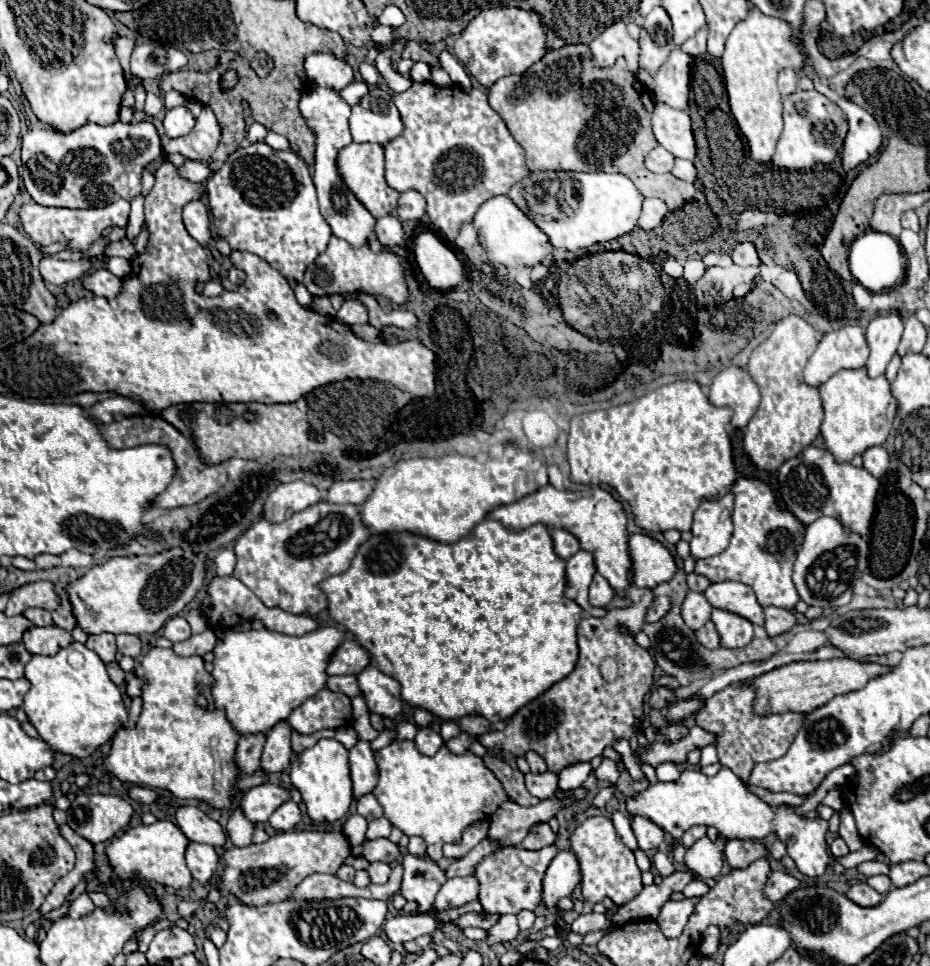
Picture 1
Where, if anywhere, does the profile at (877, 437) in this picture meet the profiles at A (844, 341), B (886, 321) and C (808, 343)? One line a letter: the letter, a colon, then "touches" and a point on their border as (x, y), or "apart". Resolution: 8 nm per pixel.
A: touches (840, 370)
B: touches (872, 376)
C: touches (823, 411)

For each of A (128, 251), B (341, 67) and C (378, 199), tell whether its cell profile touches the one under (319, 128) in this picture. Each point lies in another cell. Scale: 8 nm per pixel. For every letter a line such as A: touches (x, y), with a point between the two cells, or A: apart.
A: apart
B: touches (325, 86)
C: touches (348, 186)

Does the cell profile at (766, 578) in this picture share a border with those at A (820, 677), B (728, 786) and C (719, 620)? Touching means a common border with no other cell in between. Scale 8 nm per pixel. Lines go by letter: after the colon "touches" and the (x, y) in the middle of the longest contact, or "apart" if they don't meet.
A: apart
B: apart
C: apart

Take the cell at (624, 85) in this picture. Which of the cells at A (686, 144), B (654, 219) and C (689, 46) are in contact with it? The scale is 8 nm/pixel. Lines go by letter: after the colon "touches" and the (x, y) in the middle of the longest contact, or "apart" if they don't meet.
A: touches (650, 122)
B: touches (660, 199)
C: apart

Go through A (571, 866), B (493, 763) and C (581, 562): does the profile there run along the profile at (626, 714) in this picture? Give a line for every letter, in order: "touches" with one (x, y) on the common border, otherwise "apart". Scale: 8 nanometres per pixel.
A: apart
B: touches (499, 756)
C: touches (596, 616)

